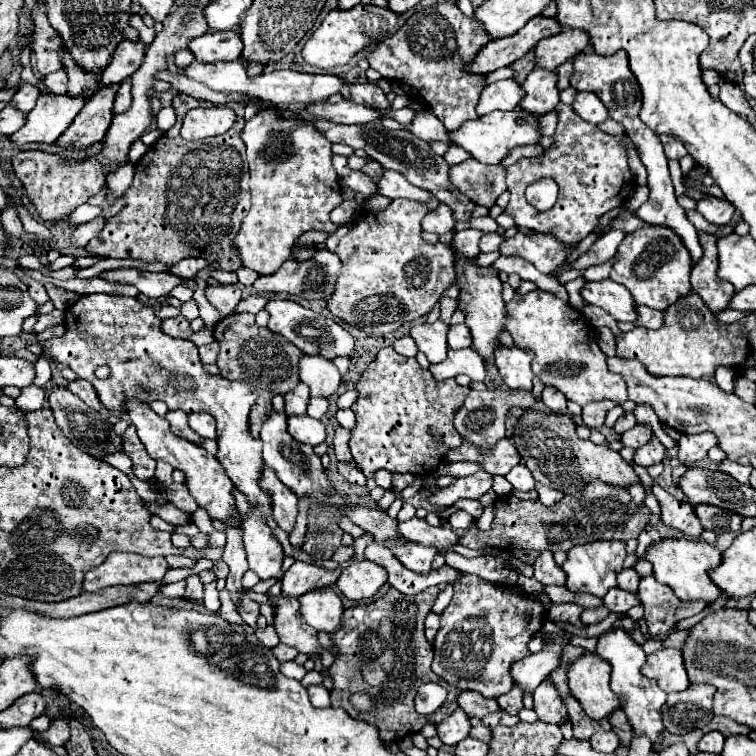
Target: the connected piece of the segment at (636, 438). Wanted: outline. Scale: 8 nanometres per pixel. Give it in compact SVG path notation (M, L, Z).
M636 424L634 430L626 430L626 434L620 436L620 442L622 442L626 448L638 450L638 448L644 446L650 438L652 438L652 430L650 430L648 426L640 426L640 424Z

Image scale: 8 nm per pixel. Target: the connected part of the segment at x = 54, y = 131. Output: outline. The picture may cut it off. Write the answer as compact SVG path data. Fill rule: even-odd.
M40 94L26 124L10 138L24 146L28 142L56 142L82 110L84 98L70 94Z

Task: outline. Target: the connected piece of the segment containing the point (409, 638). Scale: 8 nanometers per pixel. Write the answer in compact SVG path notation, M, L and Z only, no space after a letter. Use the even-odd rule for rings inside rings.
M390 588L384 596L372 600L370 604L356 604L352 608L348 608L342 616L342 622L340 626L330 634L332 638L332 644L338 646L338 654L334 656L334 664L328 668L332 680L334 680L334 688L332 688L332 706L340 706L340 708L348 708L352 706L350 702L350 696L356 694L356 692L364 692L364 694L370 694L372 696L372 712L360 712L360 718L378 726L380 728L380 734L386 742L398 742L402 740L404 736L408 734L416 734L422 730L422 726L426 726L428 722L432 724L440 724L446 716L450 716L456 708L458 708L458 688L452 688L450 684L446 684L444 678L438 678L434 672L432 672L432 658L434 658L434 650L432 650L432 644L428 642L428 638L424 636L424 618L426 614L432 610L432 604L438 596L438 588L430 588L430 590L424 590L420 594L414 594L414 596L406 596L394 588ZM370 662L376 662L384 672L386 672L386 680L380 684L380 686L370 686L364 676L362 676L362 668ZM422 682L436 682L440 686L444 686L448 690L448 698L446 702L432 714L424 716L424 714L418 714L416 708L414 708L414 696L420 688Z

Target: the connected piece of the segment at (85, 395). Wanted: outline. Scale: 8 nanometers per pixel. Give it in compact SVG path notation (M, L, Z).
M76 378L76 380L68 382L68 390L70 390L70 392L74 392L74 394L76 394L82 402L86 402L90 408L94 408L94 410L102 410L102 404L100 404L98 396L94 394L94 386L92 386L92 384L88 384L86 380Z

